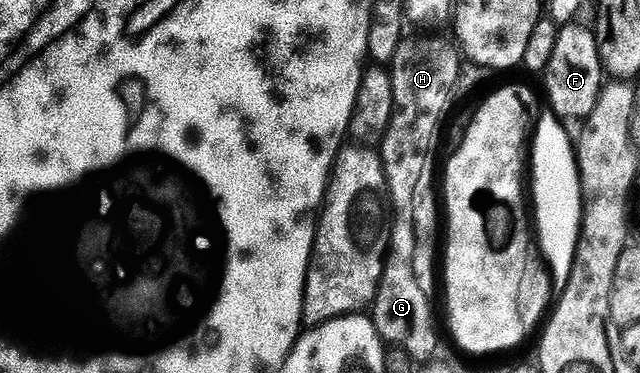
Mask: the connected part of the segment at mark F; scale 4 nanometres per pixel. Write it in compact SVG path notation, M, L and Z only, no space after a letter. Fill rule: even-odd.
M581 23L565 25L559 30L557 43L550 55L547 69L542 73L544 89L548 92L551 112L561 119L580 117L587 119L594 111L602 86L606 81L604 64L600 62L600 52L596 34Z

